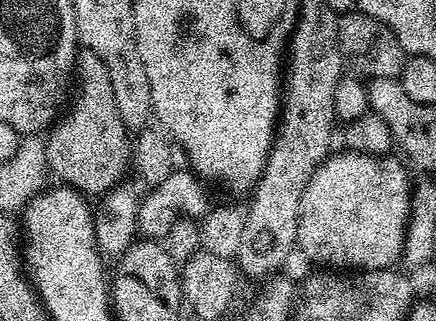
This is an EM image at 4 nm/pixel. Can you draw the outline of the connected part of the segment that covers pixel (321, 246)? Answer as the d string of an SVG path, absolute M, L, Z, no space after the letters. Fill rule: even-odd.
M342 151L343 153L337 155L332 154L325 159L324 162L317 167L312 177L308 179L307 188L303 191L303 198L300 202L299 228L296 230L296 246L299 251L311 261L319 265L327 265L329 269L360 269L360 270L388 270L392 268L397 259L400 260L405 247L405 237L409 225L411 215L411 198L413 192L412 182L408 181L408 173L405 169L406 164L400 159L395 159L393 155L376 156L359 154L357 152Z

